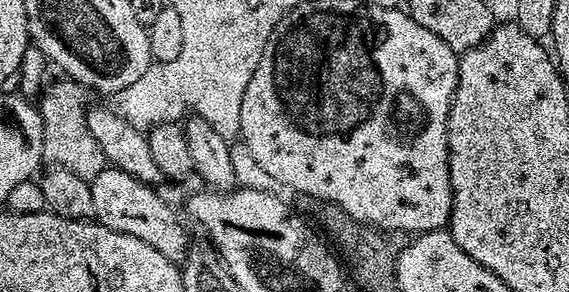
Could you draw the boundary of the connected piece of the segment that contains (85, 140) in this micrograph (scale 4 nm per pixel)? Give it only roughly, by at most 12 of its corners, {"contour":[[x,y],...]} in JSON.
{"contour":[[50,82],[38,100],[44,160],[91,182],[106,161],[86,89]]}

